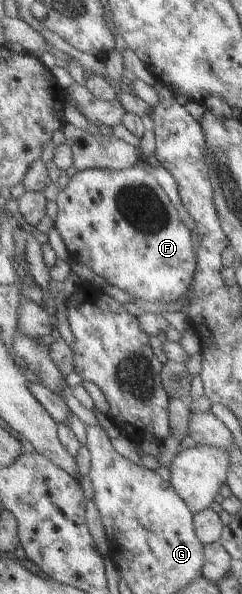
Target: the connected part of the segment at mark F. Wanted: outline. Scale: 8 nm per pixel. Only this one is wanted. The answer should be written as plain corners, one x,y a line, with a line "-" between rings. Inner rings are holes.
91,168
78,171
57,196
57,216
54,228
63,237
71,262
84,264
109,285
117,287
134,298
151,303
173,303
191,288
196,272
196,253
191,232
183,224
179,212
145,168
127,169

